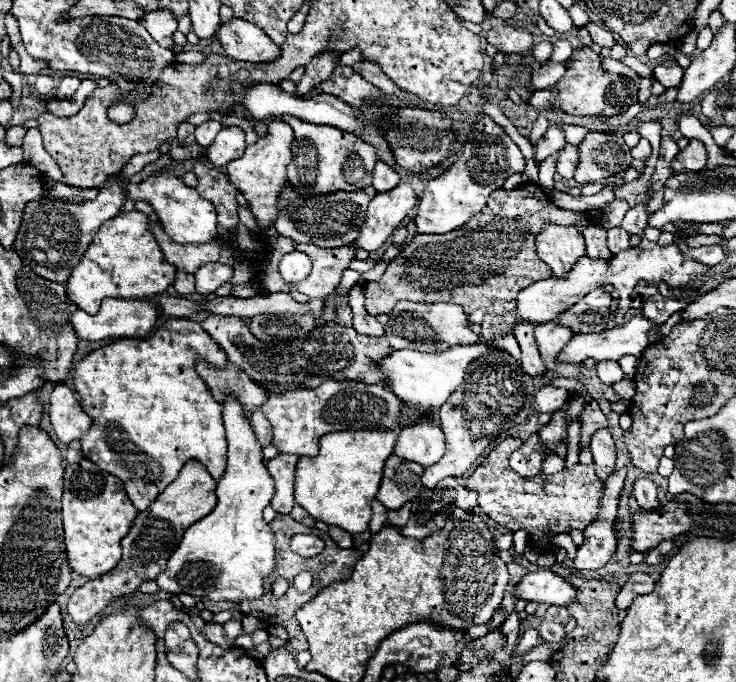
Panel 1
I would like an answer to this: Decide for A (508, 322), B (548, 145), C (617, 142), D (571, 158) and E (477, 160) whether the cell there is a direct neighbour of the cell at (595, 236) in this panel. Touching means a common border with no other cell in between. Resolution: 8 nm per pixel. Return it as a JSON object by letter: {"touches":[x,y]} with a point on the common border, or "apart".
{"A":{"touches":[598,259]},"B":"apart","C":"apart","D":"apart","E":"apart"}

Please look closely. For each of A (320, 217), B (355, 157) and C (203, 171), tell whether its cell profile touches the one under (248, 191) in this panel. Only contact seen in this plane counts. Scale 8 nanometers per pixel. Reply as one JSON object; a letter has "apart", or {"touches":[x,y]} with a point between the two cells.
{"A":{"touches":[278,204]},"B":{"touches":[290,148]},"C":{"touches":[231,182]}}

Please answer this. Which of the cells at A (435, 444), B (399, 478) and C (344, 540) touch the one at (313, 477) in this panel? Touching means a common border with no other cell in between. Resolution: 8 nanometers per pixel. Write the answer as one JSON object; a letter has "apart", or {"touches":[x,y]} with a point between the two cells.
{"A":{"touches":[396,442]},"B":{"touches":[382,474]},"C":{"touches":[342,529]}}

